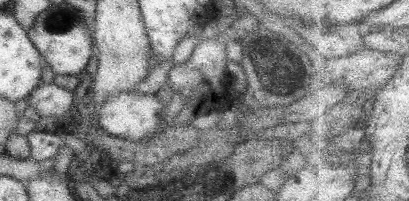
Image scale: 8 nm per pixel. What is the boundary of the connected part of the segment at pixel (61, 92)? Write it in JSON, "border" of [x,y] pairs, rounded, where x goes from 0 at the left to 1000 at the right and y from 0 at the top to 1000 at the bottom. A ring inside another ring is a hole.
{"border":[[[130,413],[88,433],[68,483],[68,532],[81,532],[103,592],[125,592],[169,562],[178,502],[178,458]]]}

